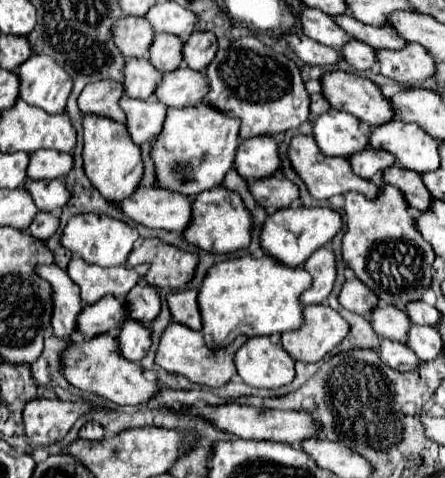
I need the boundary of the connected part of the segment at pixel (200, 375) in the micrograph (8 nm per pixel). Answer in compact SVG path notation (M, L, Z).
M171 322L161 340L159 340L159 348L157 348L157 354L155 354L155 364L161 366L163 370L167 372L173 372L173 374L179 374L179 376L185 376L187 380L195 382L195 384L201 384L201 386L213 386L213 388L219 388L219 386L225 386L235 374L235 364L233 364L233 358L235 358L235 352L241 348L241 344L245 342L247 338L245 336L239 336L237 340L233 340L233 344L229 344L227 348L221 348L221 350L209 350L203 342L203 334L197 332L197 330L191 330L191 328L185 328L183 324L177 324L177 322Z

